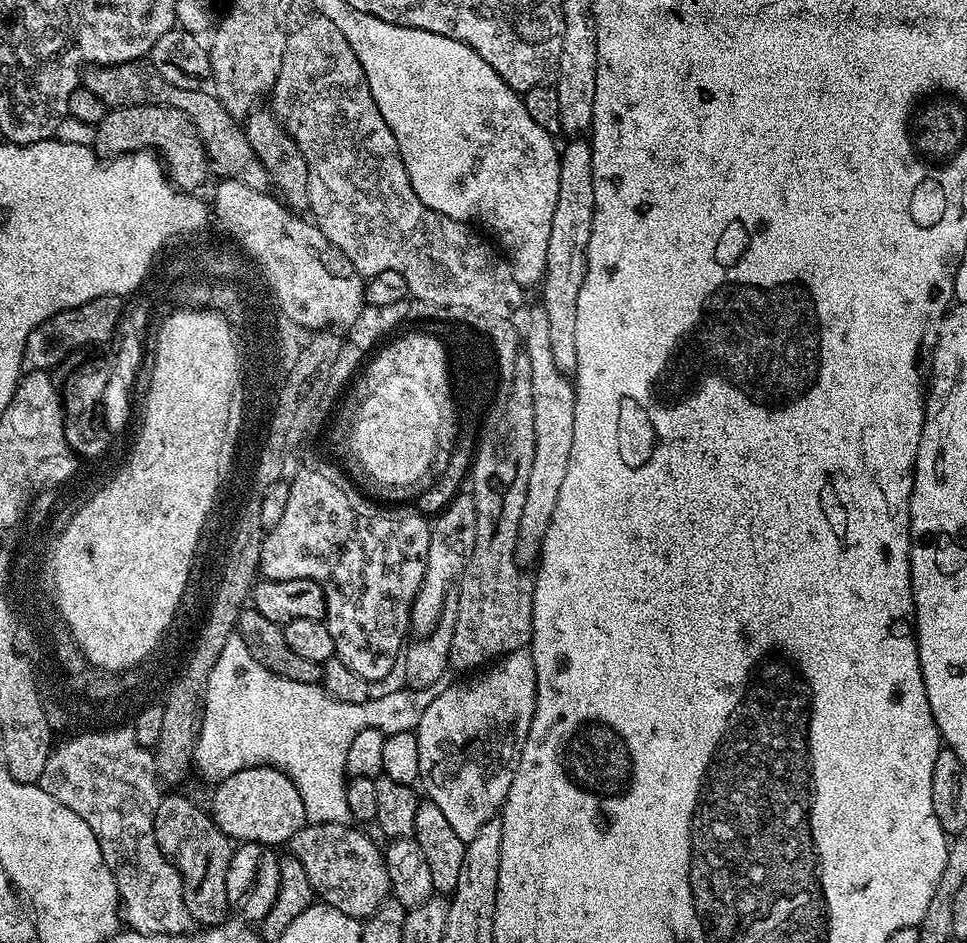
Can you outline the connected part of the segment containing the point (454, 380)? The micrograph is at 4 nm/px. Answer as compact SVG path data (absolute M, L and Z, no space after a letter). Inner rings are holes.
M469 326L460 327L460 340L468 340L468 344L461 342L460 348L464 348L464 352L456 352L456 348L447 348L448 353L448 378L452 386L452 394L454 403L458 409L458 443L453 447L452 456L446 462L444 468L439 469L436 484L432 484L420 497L414 501L414 507L421 514L439 514L449 502L454 499L461 491L460 483L467 481L470 476L470 469L474 459L474 449L477 447L478 439L476 440L476 427L480 424L480 415L491 406L496 400L496 395L501 395L502 389L506 384L506 372L499 364L498 354L494 346L491 344L488 337L483 333L476 331Z

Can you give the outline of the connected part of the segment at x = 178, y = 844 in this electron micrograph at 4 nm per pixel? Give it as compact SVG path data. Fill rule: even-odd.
M165 795L161 799L158 810L154 814L154 838L162 850L162 854L177 870L182 878L182 898L186 902L186 910L190 918L200 926L220 926L230 916L228 899L226 898L226 874L230 866L230 858L234 851L233 841L228 839L218 825L212 821L211 815L204 812L192 800L184 796Z

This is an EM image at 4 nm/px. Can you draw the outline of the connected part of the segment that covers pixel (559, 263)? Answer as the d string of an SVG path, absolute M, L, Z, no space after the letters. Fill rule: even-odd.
M572 138L567 141L569 144L565 146L564 152L559 153L560 169L558 170L558 198L554 202L554 218L550 218L550 234L546 238L544 246L544 279L542 281L542 289L544 288L544 301L542 307L546 314L546 331L550 334L550 351L554 353L554 362L558 366L558 370L572 374L576 371L576 363L578 362L578 294L582 290L582 282L586 278L586 266L588 265L588 247L590 246L590 230L594 222L594 170L592 169L592 146L587 139Z

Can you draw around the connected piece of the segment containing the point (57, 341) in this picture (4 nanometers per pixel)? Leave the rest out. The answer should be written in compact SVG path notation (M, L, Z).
M99 296L82 306L74 306L70 310L62 310L46 322L34 326L26 338L24 347L24 372L48 372L55 364L63 362L64 358L78 348L87 344L107 345L116 331L120 316L125 310L125 301L118 296Z

